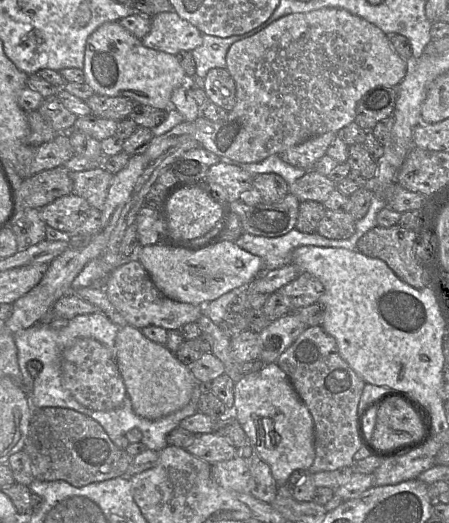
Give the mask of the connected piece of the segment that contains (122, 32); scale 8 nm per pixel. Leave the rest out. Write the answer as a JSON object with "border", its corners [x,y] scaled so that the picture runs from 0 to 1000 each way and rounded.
{"border":[[[263,40],[220,50],[194,75],[187,128],[189,159],[212,180],[274,184],[303,199],[332,201],[372,212],[381,203],[381,182],[419,147],[390,105],[321,88]]]}

